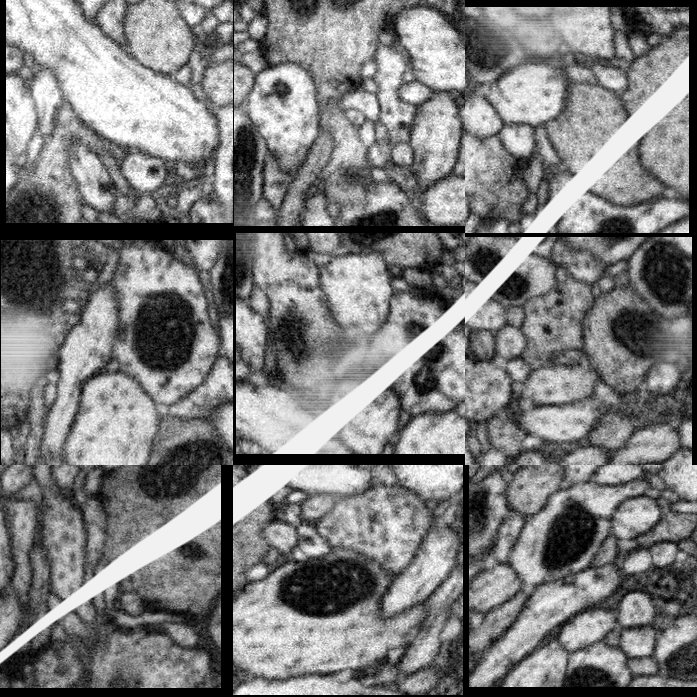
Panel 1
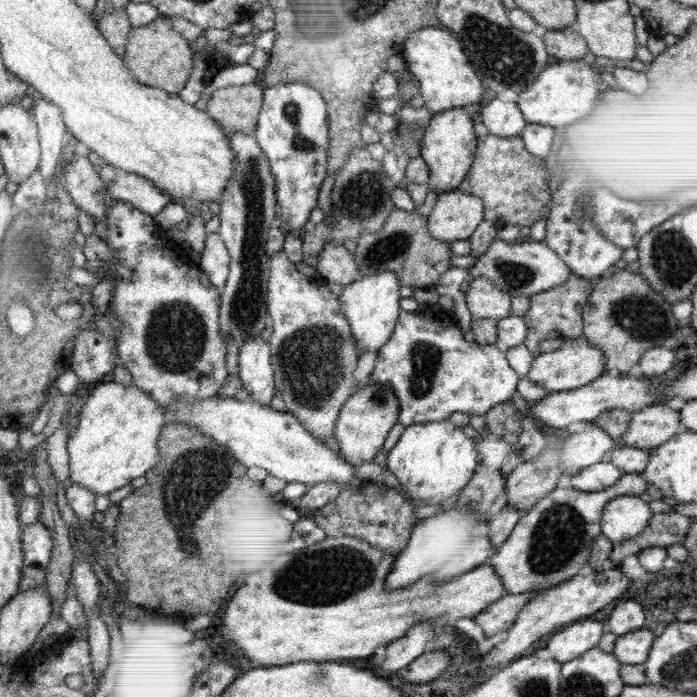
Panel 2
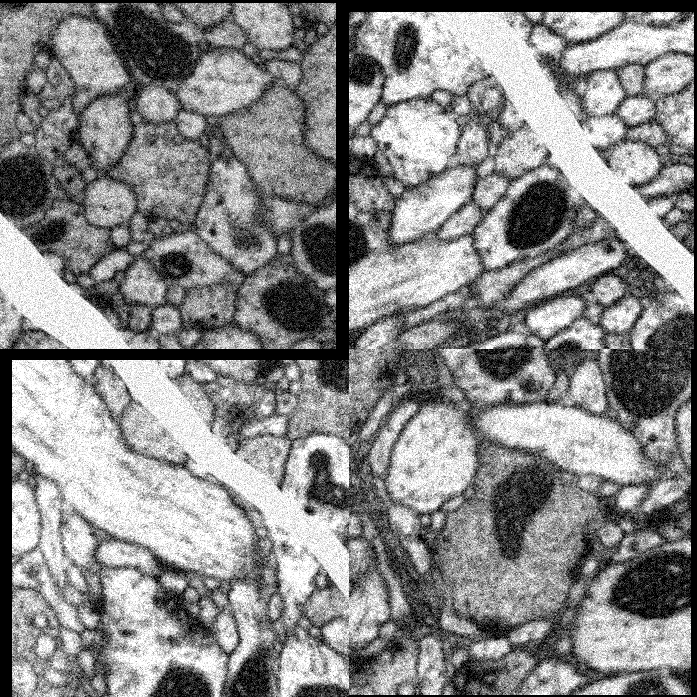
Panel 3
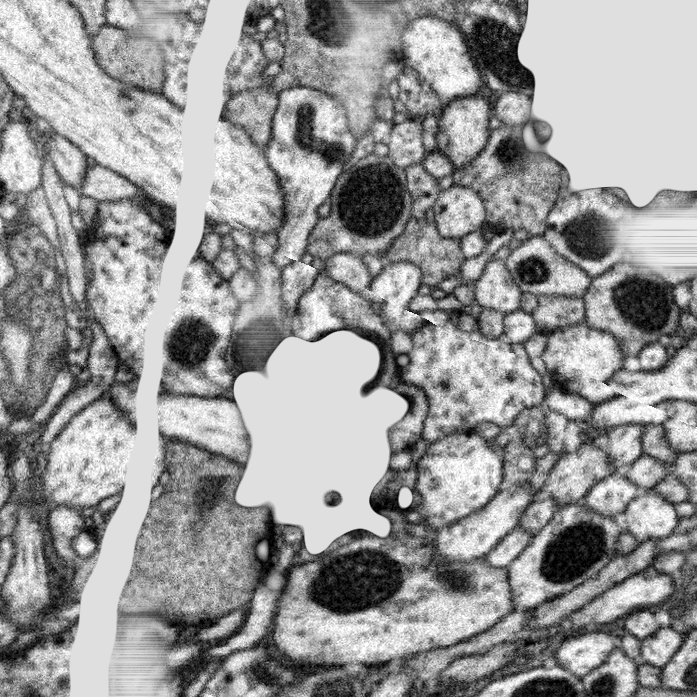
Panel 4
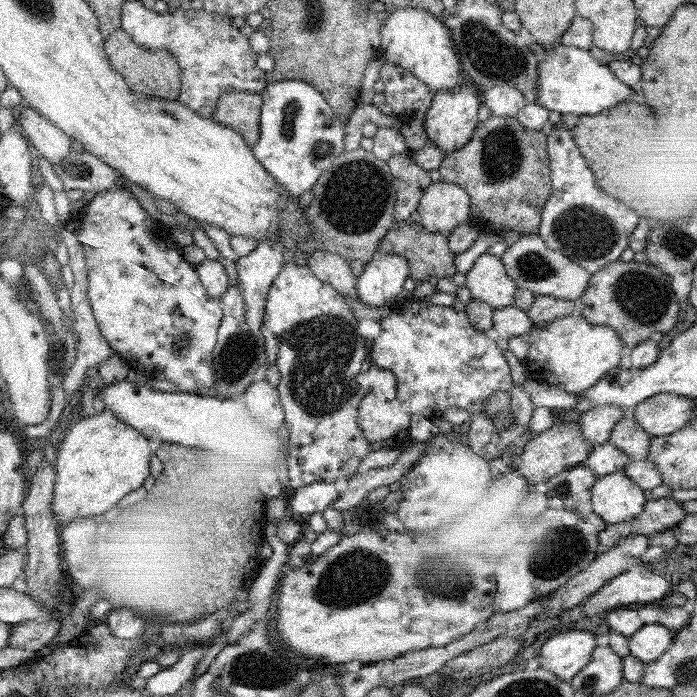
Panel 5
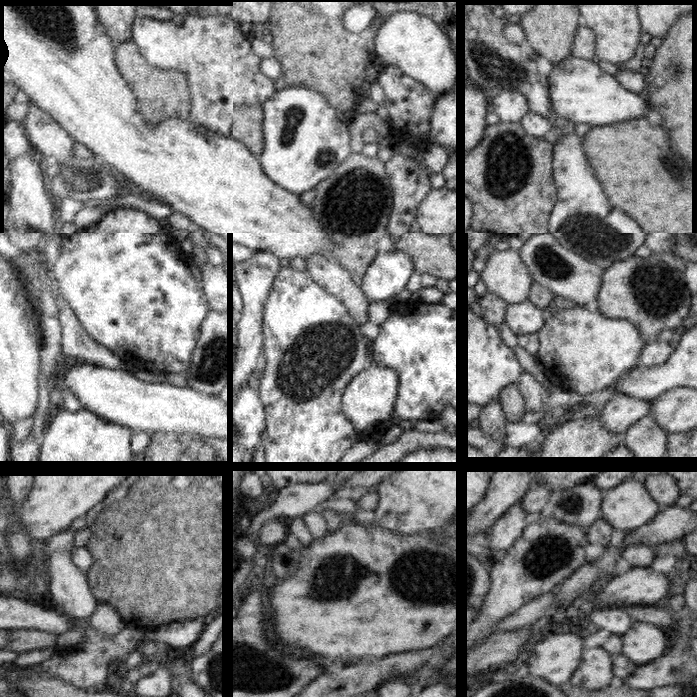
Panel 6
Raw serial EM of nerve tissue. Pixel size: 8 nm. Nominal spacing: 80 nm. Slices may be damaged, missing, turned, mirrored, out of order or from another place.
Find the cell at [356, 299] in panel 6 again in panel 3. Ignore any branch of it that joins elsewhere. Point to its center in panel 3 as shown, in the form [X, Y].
[342, 636]

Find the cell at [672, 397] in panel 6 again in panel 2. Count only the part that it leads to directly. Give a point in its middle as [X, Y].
[655, 425]

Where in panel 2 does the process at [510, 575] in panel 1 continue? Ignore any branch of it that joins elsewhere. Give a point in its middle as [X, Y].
[329, 603]

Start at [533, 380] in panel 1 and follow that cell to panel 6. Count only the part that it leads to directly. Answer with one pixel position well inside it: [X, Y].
[586, 352]

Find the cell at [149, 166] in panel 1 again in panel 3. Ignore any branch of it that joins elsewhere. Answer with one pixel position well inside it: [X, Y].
[112, 552]

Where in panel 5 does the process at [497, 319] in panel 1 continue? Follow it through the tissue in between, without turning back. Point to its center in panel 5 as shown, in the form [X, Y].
[487, 280]

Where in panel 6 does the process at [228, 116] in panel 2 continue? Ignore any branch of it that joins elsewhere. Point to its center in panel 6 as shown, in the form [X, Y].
[246, 123]

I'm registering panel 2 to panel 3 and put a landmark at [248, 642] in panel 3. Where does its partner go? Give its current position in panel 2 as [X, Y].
[239, 280]

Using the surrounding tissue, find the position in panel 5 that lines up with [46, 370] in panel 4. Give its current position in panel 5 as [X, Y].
[55, 373]

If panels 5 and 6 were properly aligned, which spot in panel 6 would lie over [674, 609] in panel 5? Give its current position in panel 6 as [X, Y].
[667, 610]

